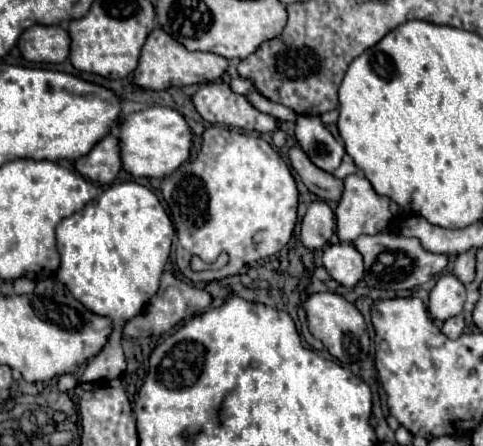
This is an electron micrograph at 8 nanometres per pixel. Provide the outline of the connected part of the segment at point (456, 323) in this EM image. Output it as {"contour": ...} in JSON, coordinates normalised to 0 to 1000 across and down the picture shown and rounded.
{"contour":[[[946,706],[946,711],[934,711],[917,724],[917,747],[930,756],[930,760],[946,760],[954,756],[959,747],[959,706]]]}

